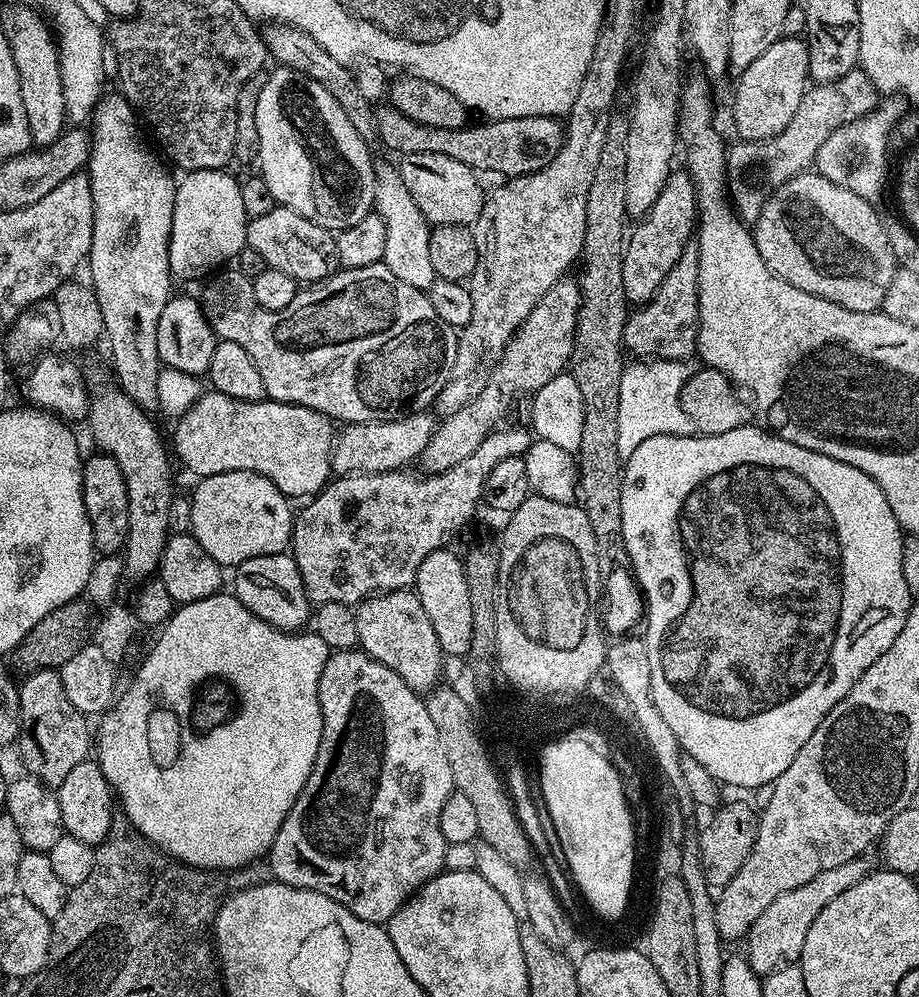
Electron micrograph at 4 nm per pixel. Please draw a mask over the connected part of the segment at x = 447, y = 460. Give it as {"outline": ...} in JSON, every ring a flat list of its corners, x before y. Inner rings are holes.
{"outline":[[575,279,560,280,550,286,546,294,542,294,538,306,530,310,530,314,512,335,512,341,505,346,504,357,494,366,490,382,486,382,486,390,482,390,474,402,466,402,458,414,450,414,437,423,418,461,425,473,450,470,450,466,456,466,462,462,462,458,470,458,470,454,482,446,488,433,501,423,499,420,511,410,512,400,542,390,550,378,561,375,569,367,579,309,580,286]]}

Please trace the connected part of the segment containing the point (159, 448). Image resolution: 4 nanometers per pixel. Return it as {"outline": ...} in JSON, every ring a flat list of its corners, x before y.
{"outline":[[113,386,91,397,86,425,92,431,92,440,99,451,112,456,122,470,126,482,130,526,128,541,122,549,124,576,127,579,147,581,160,567,160,559,170,535,168,523,172,520,172,464,164,449,164,440,149,413]]}

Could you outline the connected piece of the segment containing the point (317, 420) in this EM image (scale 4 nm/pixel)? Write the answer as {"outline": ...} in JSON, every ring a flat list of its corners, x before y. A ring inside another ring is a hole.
{"outline":[[215,390,205,391,194,402,194,406,190,406,190,410,186,410,184,416,179,417,175,421,176,424,176,452,180,455,180,460,192,472,197,472,197,477,203,478,213,476,214,474,222,474,230,470,246,470,254,474,262,474,262,478,270,478,270,482,274,482,274,486,278,486,278,490,282,490,282,494,289,498,295,496,304,496,303,498,311,498,329,483,332,471,332,445,334,443,334,424,327,416,323,416,318,410,310,410,306,406,298,406,297,404,283,404,277,400,263,399,254,402,246,402,238,398,229,398,226,394]]}

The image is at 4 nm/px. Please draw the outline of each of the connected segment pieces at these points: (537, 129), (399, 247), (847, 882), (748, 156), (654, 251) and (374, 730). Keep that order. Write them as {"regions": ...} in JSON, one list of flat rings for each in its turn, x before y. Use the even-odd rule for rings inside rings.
{"regions":[[[391,106,377,107,376,135,379,143,384,143,392,152,400,152,401,157,410,154,446,154,450,158,458,158,458,162,466,162,477,173,497,172,500,178,525,176,534,174,550,162,562,150,566,128,555,116,527,116,526,118,506,118,505,120,488,120,473,123,462,128,439,128,426,126,416,122,414,118,406,118]],[[393,164,375,165,376,189,374,210,386,222,386,254,382,263,394,274,394,278,402,278,406,286,414,286,428,290,438,279,434,266,430,266,430,234,432,228,428,219,418,210,414,198,410,198,410,190,402,182,399,167]],[[857,858,834,870,821,870,814,874,814,878,810,878,810,882,798,886,798,890,788,890,786,894,782,894,782,898,770,902,770,906,762,910,762,914,758,914,746,937,746,958,752,969,761,977,765,977,783,968,785,964,799,961,802,945,806,943,806,933,810,931,814,918,818,918,818,914,822,914,822,910,826,910,826,906,830,906,830,902,834,902,838,894,850,890,854,882,868,875,870,865,866,861,867,859]],[[855,67,834,82,812,84,804,93,802,102,798,102,798,110,794,118,790,118,790,126,786,126,786,130,777,136,765,140,740,140,733,148,731,145,727,149,724,180,726,195,737,216,745,222,755,222,762,214,762,206,777,188,815,165,822,142,826,142,834,130,870,114,877,103,876,87,863,70]],[[673,170,662,186,662,194,658,194,654,206,637,224,640,225,633,232,631,229,627,237,622,262,622,286,632,306,646,303,658,286,665,284,666,276,674,272,674,262,685,259,686,249,698,227,696,187,692,176,686,170]],[[336,650,331,653,328,661,322,664,322,678,318,682,318,698,322,710,322,742,318,746,316,765,308,776,302,794,294,802,290,814,282,822,278,834,274,838,272,848,268,851,266,863,272,867,272,872,277,881,286,886,314,890,318,894,326,894,326,898,334,898,346,910,358,914,371,924,387,925,391,916,397,912,411,896,420,891,427,880,432,880,445,871,444,859,449,843,444,840,440,829,440,815,446,800,454,791,450,758,446,758,446,746,442,746,442,738,438,734,438,726,434,726,434,718,430,718,430,710,425,697,415,692,390,666,382,666,374,658,370,658,363,650]]]}

